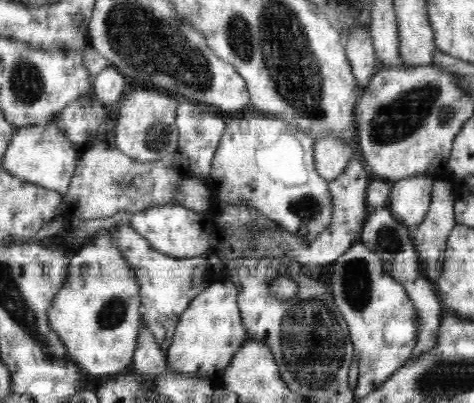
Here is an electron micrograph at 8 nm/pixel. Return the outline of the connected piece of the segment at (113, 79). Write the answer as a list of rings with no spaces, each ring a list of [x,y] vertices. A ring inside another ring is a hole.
[[[113,65],[107,66],[93,77],[92,96],[107,108],[115,105],[127,90],[125,75]]]

